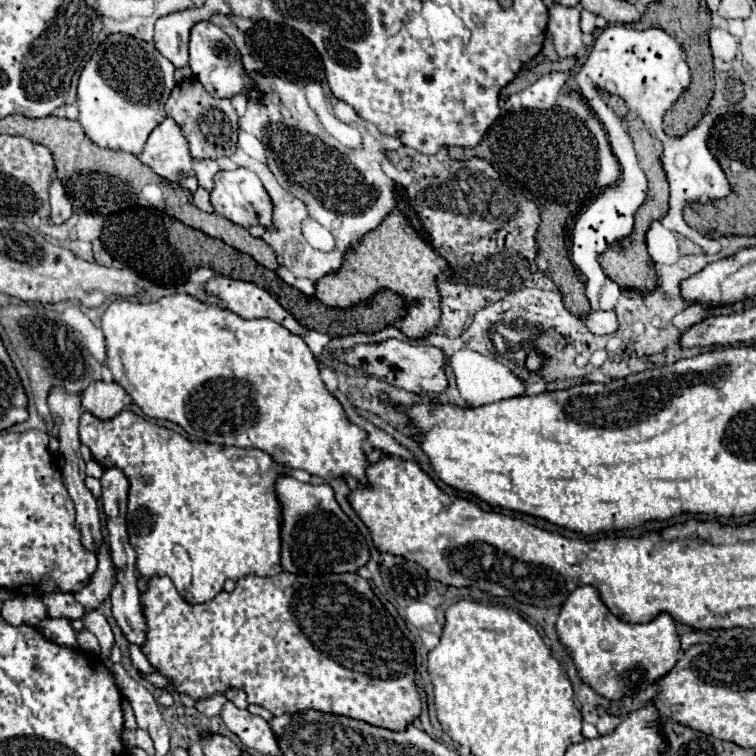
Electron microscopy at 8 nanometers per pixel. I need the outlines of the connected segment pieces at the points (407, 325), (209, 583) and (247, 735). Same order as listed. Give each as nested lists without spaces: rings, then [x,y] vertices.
[[[395,210],[375,232],[369,232],[363,242],[347,254],[337,274],[325,276],[317,282],[315,296],[325,306],[351,308],[371,300],[381,288],[393,290],[405,300],[407,306],[407,316],[403,318],[405,336],[419,340],[433,334],[433,330],[439,326],[441,294],[435,280],[447,268],[447,260],[443,260],[425,240],[421,240],[421,236],[409,226],[409,220]]]
[[[123,410],[121,414],[117,414],[111,420],[99,420],[95,418],[91,412],[83,412],[81,420],[79,420],[79,434],[81,434],[81,442],[85,446],[89,446],[89,450],[93,452],[93,458],[105,466],[105,468],[119,468],[123,470],[123,474],[129,478],[129,508],[127,508],[127,532],[129,532],[129,544],[135,548],[137,552],[137,570],[143,578],[155,578],[155,576],[169,576],[177,588],[177,592],[181,594],[181,598],[187,598],[189,604],[205,604],[209,600],[213,600],[219,592],[223,592],[223,584],[225,580],[241,580],[249,574],[255,576],[275,576],[281,572],[281,564],[279,564],[279,548],[281,548],[281,540],[279,540],[279,504],[275,504],[275,492],[271,492],[271,484],[275,482],[275,476],[279,476],[279,472],[285,472],[283,466],[275,464],[275,460],[271,460],[265,452],[261,450],[243,450],[243,448],[233,448],[233,446],[219,446],[219,444],[207,444],[207,442],[191,442],[185,436],[167,430],[163,426],[157,426],[137,414],[133,414],[131,410]]]
[[[225,702],[223,710],[221,710],[221,718],[225,722],[225,726],[239,736],[239,740],[249,746],[255,748],[257,752],[263,754],[277,754],[277,740],[269,728],[269,724],[261,718],[261,716],[253,716],[249,714],[249,710],[239,710],[233,702]]]

